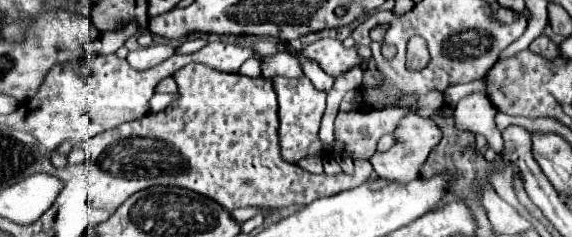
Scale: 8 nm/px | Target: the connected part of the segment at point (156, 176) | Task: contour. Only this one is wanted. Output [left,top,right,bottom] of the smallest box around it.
[86,64,372,212]

